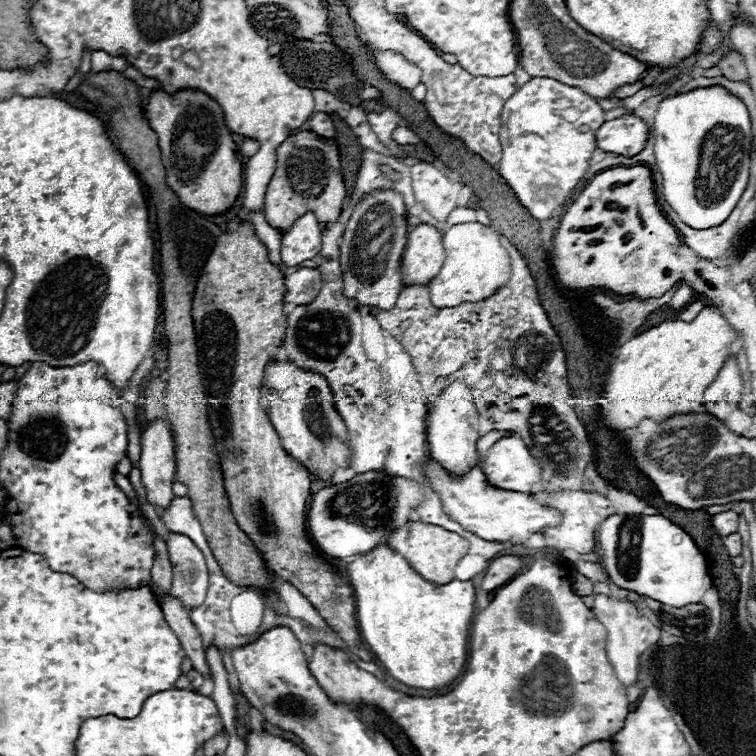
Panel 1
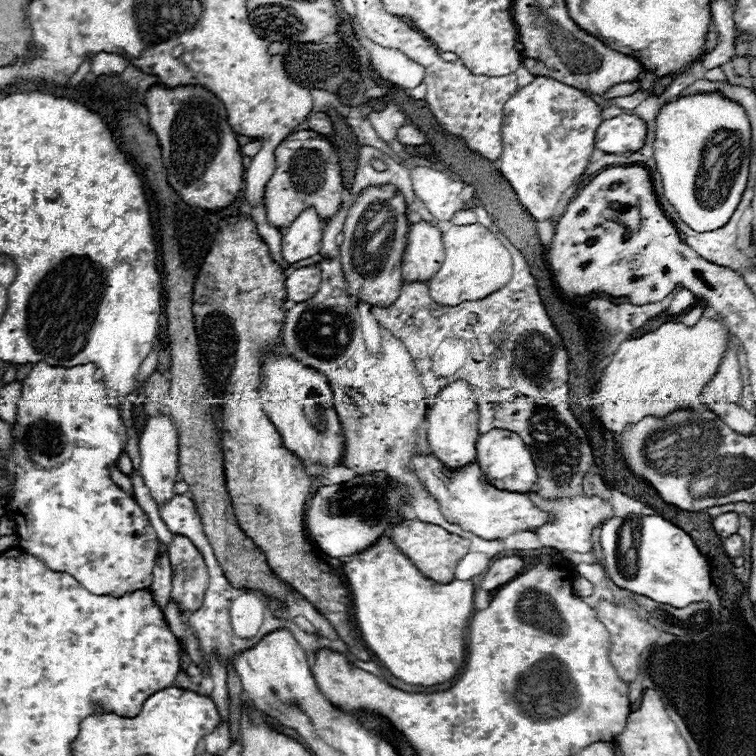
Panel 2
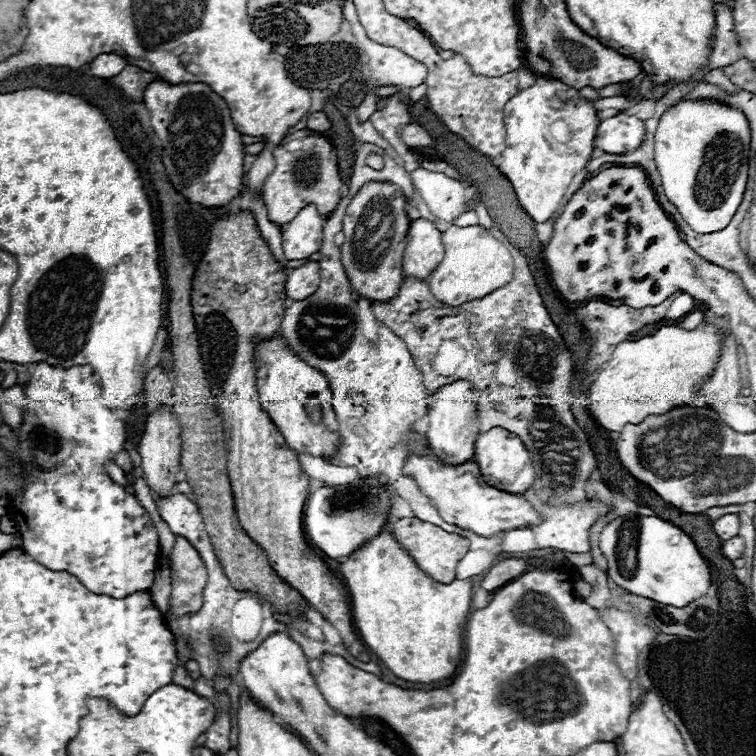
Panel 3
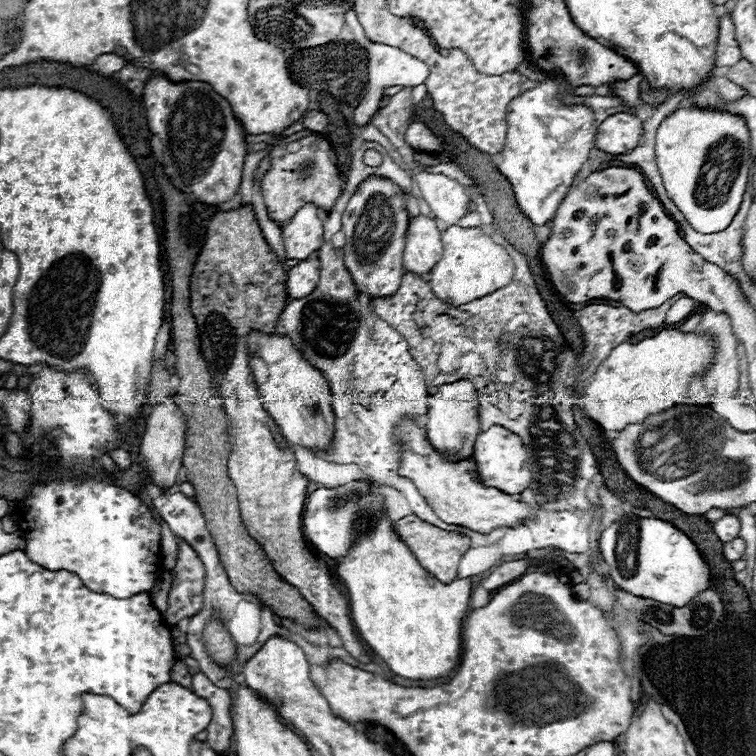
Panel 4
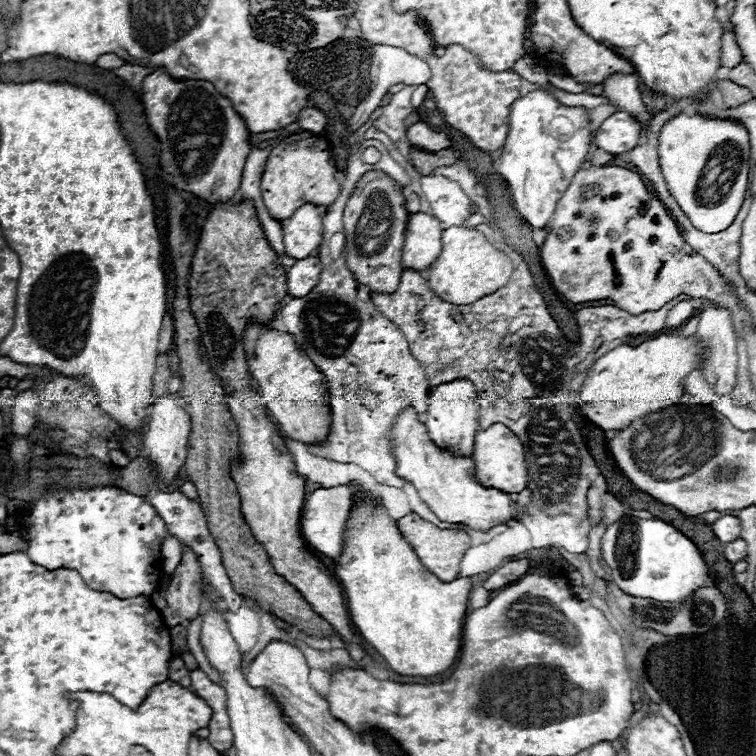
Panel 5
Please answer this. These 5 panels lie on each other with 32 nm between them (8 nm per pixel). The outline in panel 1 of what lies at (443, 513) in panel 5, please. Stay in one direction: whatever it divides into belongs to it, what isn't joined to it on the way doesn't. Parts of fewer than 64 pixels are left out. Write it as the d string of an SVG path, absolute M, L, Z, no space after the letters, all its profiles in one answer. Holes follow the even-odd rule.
M428 458L426 462L426 476L430 478L430 486L440 494L440 500L444 504L444 512L462 524L468 532L480 536L488 542L526 542L532 534L538 534L546 528L556 528L562 522L562 514L556 508L542 506L538 500L534 500L532 494L522 492L508 492L492 486L480 468L474 468L466 476L454 480L446 474L446 470Z

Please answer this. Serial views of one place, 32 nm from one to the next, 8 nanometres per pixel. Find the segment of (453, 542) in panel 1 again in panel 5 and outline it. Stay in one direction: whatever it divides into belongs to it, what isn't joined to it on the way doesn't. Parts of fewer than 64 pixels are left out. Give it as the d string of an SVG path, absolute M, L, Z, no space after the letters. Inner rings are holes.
M408 514L404 518L400 518L396 522L400 534L404 536L404 540L414 548L416 556L420 558L420 562L442 582L452 582L458 578L460 572L460 562L462 556L466 554L466 550L470 548L470 536L462 530L442 530L434 524L430 524L428 520L422 520L418 514Z

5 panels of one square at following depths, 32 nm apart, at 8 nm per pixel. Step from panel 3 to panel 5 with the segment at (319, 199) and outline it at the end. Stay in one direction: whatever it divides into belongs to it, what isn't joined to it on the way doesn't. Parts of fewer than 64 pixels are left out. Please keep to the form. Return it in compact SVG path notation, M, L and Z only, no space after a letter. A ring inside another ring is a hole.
M300 132L278 142L262 174L262 196L270 216L278 222L290 218L302 204L312 202L328 208L340 194L340 182L336 180L336 160L328 142L316 134Z

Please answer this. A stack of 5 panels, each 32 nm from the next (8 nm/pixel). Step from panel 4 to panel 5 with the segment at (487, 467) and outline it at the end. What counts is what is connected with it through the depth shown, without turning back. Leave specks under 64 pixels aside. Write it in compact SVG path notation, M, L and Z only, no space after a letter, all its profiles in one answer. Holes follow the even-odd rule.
M492 424L490 428L480 430L476 434L472 460L476 464L476 478L486 488L496 488L506 494L518 494L528 488L528 466L524 446L518 436L514 436L514 432L510 432L504 424Z

